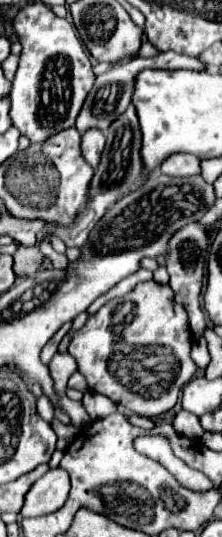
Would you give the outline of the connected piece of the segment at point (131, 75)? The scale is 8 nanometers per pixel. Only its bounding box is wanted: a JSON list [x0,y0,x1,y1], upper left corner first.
[75,51,205,133]

